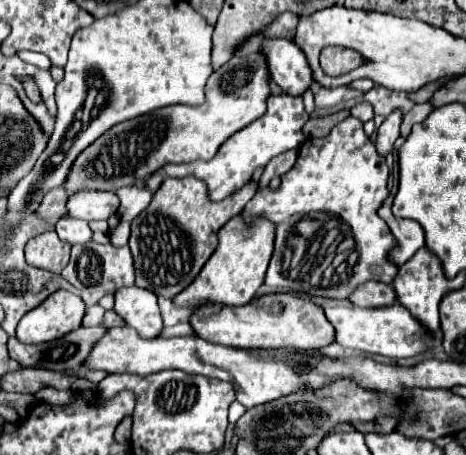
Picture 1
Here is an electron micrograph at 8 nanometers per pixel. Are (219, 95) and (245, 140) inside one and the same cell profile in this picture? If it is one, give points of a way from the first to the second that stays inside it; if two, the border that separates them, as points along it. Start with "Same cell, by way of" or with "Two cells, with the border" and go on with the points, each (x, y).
Two cells, with the border (194, 161), (213, 159), (219, 148), (235, 132), (241, 131), (245, 126), (252, 124), (257, 118), (263, 116), (267, 111), (266, 101), (270, 95)

